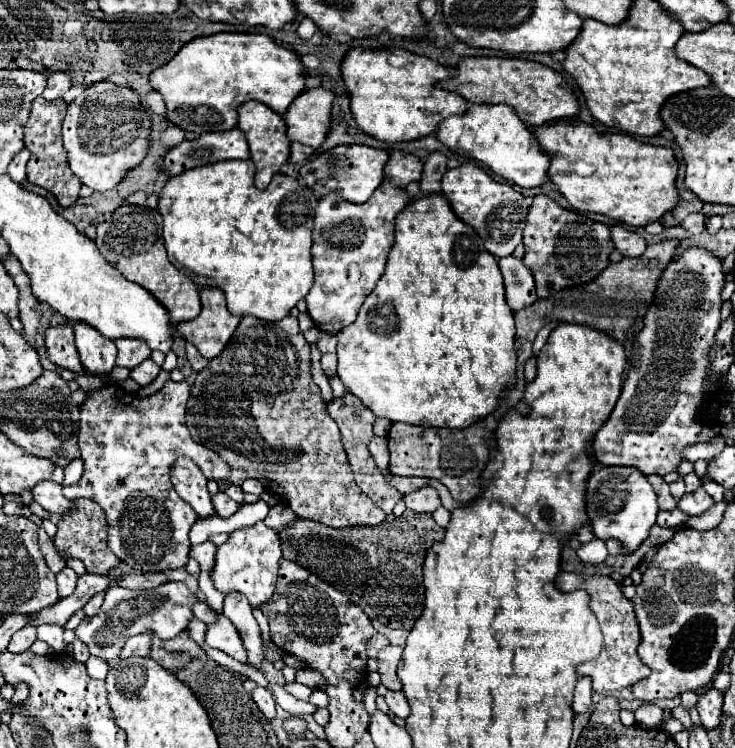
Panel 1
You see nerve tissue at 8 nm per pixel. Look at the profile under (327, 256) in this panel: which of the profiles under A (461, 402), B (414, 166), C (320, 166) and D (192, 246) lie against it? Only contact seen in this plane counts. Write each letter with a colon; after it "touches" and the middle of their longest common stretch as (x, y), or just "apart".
A: touches (382, 272)
B: touches (393, 184)
C: touches (351, 201)
D: touches (310, 250)

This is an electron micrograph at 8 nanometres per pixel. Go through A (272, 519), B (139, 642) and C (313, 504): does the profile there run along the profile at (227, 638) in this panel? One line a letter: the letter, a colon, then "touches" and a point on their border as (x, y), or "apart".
A: apart
B: apart
C: apart

